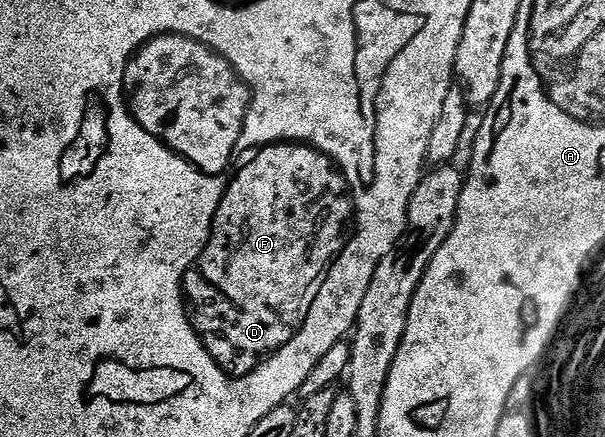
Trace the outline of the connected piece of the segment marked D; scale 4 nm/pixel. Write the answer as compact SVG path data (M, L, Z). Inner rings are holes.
M193 267L193 275L185 279L185 285L181 287L183 291L207 291L209 289L209 299L197 301L189 311L183 315L183 322L187 327L197 327L199 325L199 335L197 341L199 347L207 353L209 361L215 361L215 369L225 371L229 383L249 382L251 377L261 375L265 367L271 366L274 354L281 351L293 339L293 335L299 333L302 324L295 320L288 320L276 310L270 310L268 305L262 301L242 301L242 303L231 301L229 297L219 295L221 289L213 285L205 271L201 267Z

